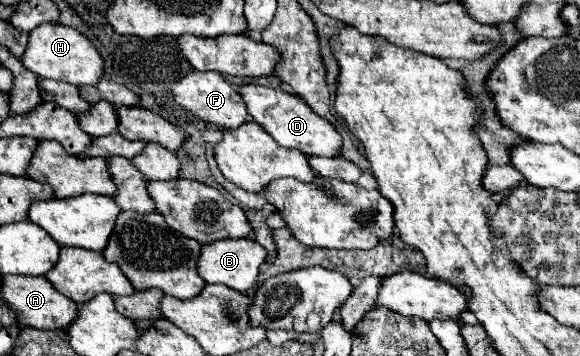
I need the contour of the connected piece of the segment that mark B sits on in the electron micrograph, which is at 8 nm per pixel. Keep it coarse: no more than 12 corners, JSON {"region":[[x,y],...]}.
{"region":[[255,240],[203,246],[199,274],[209,284],[249,292],[267,250]]}

